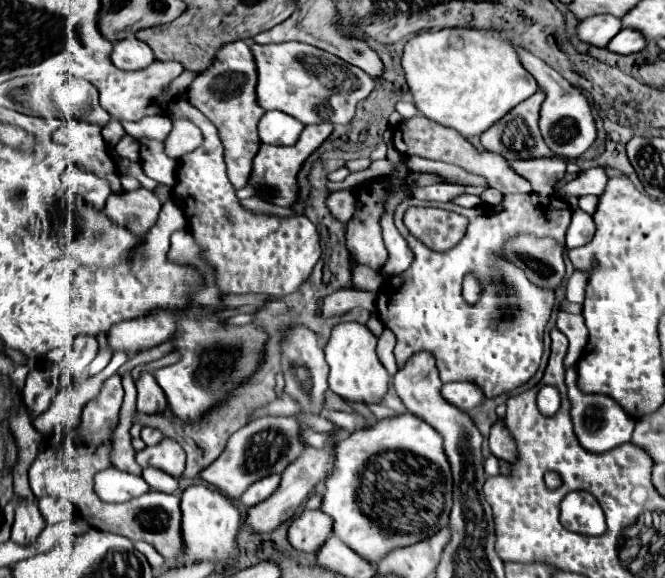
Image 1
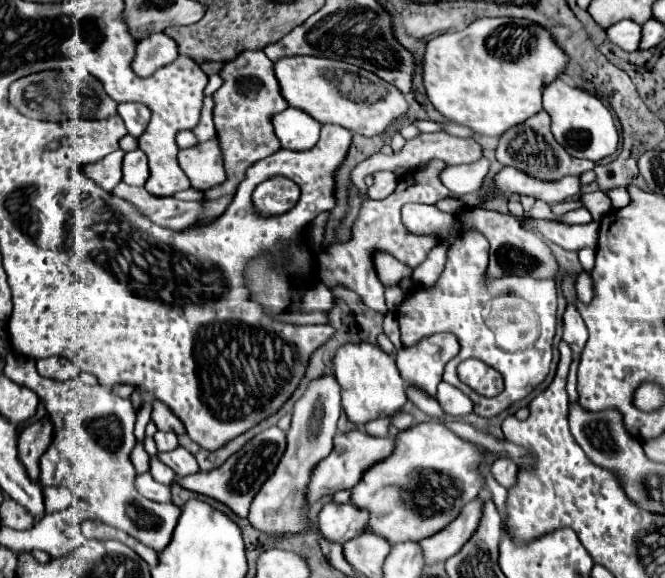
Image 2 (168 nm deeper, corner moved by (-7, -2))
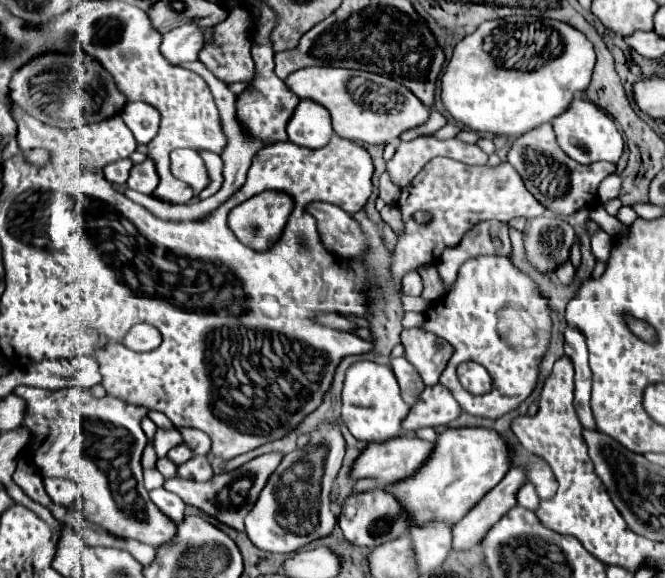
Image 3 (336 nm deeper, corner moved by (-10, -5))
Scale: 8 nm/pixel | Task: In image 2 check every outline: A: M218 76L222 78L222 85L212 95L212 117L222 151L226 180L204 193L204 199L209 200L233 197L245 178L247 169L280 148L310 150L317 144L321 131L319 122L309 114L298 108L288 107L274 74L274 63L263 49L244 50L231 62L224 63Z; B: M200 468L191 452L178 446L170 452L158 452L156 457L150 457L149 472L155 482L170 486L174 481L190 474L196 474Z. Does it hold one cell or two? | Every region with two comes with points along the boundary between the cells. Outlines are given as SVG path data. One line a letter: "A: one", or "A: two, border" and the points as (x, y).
A: two, border (287, 107), (279, 111), (271, 119), (274, 135), (281, 147)
B: two, border (155, 457), (162, 461), (176, 478)

